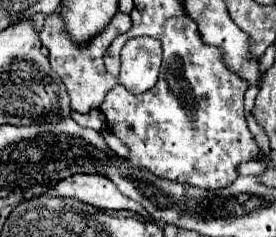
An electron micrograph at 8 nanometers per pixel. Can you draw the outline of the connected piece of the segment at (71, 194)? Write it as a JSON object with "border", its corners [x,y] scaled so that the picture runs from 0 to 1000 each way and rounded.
{"border":[[[264,734],[207,768],[192,802],[228,835],[272,835],[373,886],[482,886],[525,928],[547,928],[518,869],[475,852],[475,835],[438,819],[395,751],[373,751],[373,734]]]}

